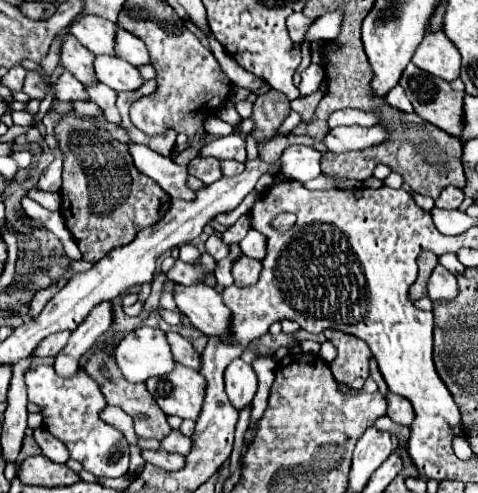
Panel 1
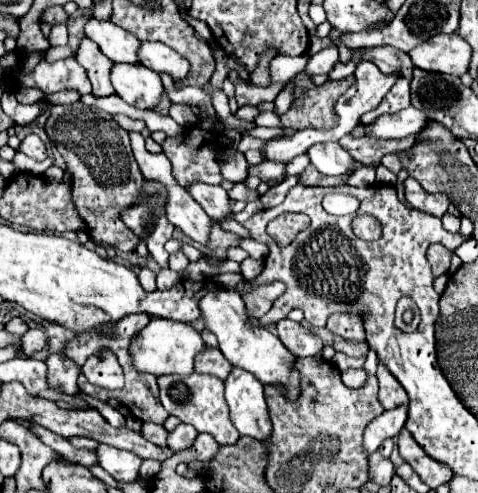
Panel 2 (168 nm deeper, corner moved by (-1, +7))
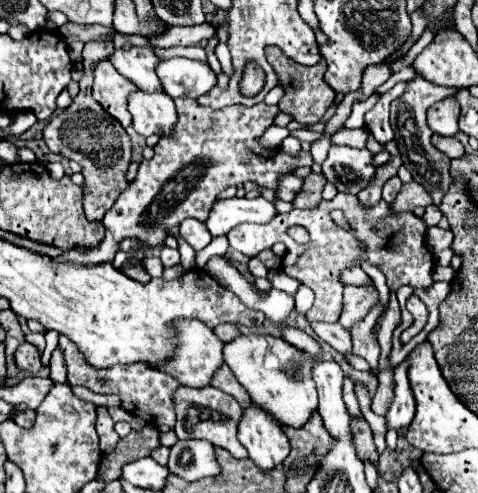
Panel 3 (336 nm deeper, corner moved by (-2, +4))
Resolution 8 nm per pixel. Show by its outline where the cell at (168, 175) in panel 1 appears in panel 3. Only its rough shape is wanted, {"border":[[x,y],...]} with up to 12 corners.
{"border":[[264,197],[214,203],[206,227],[212,237],[238,223],[270,223],[276,207]]}

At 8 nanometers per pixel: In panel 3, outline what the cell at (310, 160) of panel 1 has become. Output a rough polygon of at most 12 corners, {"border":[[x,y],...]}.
{"border":[[332,145],[322,171],[358,195],[376,175],[374,153]]}

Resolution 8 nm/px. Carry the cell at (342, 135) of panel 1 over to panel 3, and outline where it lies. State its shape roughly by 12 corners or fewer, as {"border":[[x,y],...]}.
{"border":[[444,99],[428,109],[434,133],[458,133],[460,103]]}

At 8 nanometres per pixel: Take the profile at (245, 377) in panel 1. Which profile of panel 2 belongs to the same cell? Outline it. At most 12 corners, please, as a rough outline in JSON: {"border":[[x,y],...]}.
{"border":[[233,366],[225,400],[239,434],[271,432],[263,384]]}

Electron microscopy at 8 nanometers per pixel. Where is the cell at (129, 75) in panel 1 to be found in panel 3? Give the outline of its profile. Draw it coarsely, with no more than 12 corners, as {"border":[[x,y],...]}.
{"border":[[166,93],[130,95],[140,135],[170,137],[178,113]]}

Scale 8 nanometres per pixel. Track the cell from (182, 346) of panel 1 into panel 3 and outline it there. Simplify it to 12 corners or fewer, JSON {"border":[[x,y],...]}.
{"border":[[220,367],[212,385],[248,407],[250,395],[236,381],[230,367]]}

